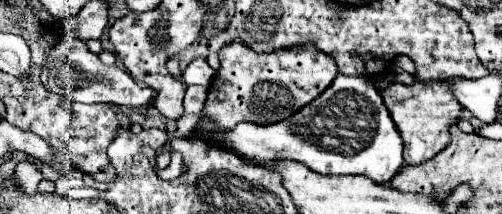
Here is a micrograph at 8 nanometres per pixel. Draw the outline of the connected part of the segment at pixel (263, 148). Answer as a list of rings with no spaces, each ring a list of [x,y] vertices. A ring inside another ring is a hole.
[[[338,73],[324,93],[284,121],[270,125],[242,121],[232,129],[216,125],[208,135],[212,141],[256,165],[298,161],[322,175],[366,175],[374,183],[388,183],[404,165],[400,131],[368,75]]]

